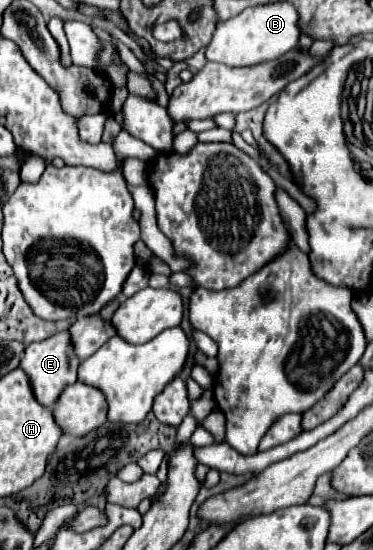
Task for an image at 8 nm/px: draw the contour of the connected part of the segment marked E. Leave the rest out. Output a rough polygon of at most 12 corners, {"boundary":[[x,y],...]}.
{"boundary":[[70,332],[28,344],[20,368],[36,400],[54,406],[80,358]]}

